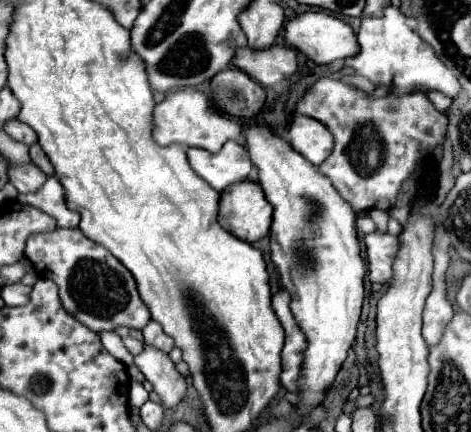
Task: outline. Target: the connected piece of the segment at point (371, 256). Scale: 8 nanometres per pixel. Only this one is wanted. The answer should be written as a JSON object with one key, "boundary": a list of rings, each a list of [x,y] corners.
{"boundary":[[[371,232],[363,238],[367,242],[367,260],[369,260],[369,280],[385,284],[391,278],[393,256],[399,248],[397,236],[387,232]]]}

